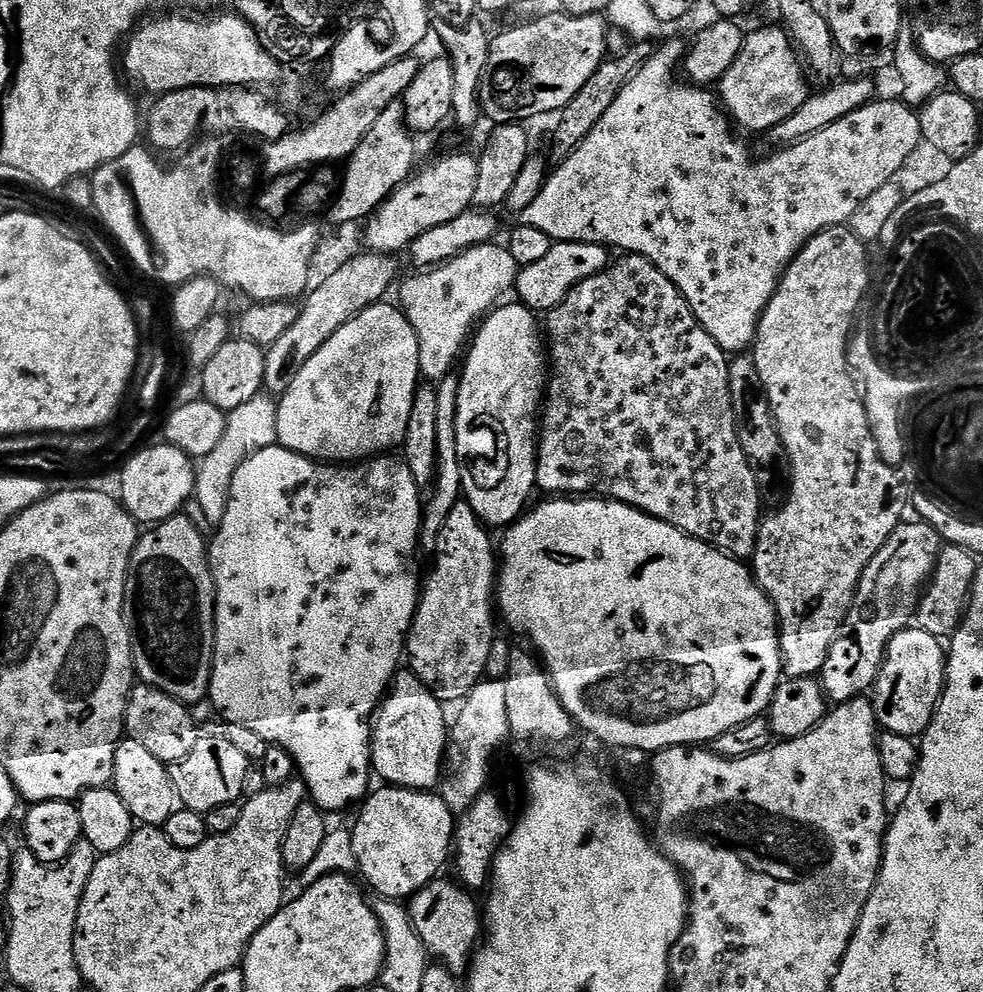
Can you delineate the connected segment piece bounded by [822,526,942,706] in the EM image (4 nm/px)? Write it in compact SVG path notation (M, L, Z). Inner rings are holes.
M927 526L919 527L896 549L891 549L892 557L881 566L880 573L872 584L872 597L865 602L864 609L860 612L860 621L856 624L856 648L832 648L824 663L824 694L837 705L843 706L849 700L863 697L875 689L885 667L892 640L898 633L913 627L917 619L922 597L929 587L942 551L940 535Z

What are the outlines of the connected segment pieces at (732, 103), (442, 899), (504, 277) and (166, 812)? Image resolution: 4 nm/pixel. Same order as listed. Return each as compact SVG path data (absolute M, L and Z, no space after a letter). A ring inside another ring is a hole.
M783 27L749 31L744 37L744 49L739 58L719 82L718 99L737 129L745 128L748 132L766 134L802 110L809 99L810 90L804 72L806 68L798 55L798 49Z
M437 878L421 889L419 894L411 898L407 910L418 935L428 949L429 957L436 959L437 956L448 966L449 973L467 973L477 955L486 924L482 919L481 905L479 908L472 897L475 895L455 879L444 879Z
M493 242L471 248L461 256L439 264L437 268L421 271L416 274L420 276L412 276L404 285L399 285L398 304L410 326L414 326L414 334L418 338L420 374L425 381L439 382L453 375L452 367L456 359L457 364L461 359L474 329L505 299L503 296L507 292L515 289L516 263L507 247L500 245L499 248L498 245Z
M130 738L121 740L116 747L112 784L122 802L126 802L126 810L130 810L133 821L144 826L163 826L182 807L178 790L174 790L169 765L154 758L154 754L150 754L142 742L134 742Z

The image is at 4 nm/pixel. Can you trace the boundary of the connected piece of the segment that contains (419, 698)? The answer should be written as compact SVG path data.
M410 670L397 672L391 689L380 705L372 730L372 766L377 777L384 779L385 785L394 788L427 792L441 787L440 775L444 772L444 755L450 744L450 720L444 717L445 705Z

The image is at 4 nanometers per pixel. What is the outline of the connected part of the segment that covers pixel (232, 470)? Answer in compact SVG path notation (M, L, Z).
M261 394L250 398L246 406L238 406L238 410L227 413L228 426L218 450L206 454L198 464L198 491L195 503L200 503L206 519L212 526L218 526L226 518L228 495L232 492L234 476L244 462L258 450L271 448L277 443L278 414L277 401L271 395Z

